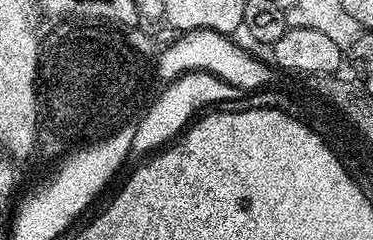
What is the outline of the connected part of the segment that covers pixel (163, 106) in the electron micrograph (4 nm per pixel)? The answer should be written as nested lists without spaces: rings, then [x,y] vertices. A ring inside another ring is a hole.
[[[183,73],[181,77],[175,78],[161,90],[163,91],[154,99],[153,106],[150,109],[148,106],[143,116],[136,122],[133,129],[133,142],[129,154],[125,157],[126,167],[144,167],[151,164],[151,159],[155,157],[158,150],[168,146],[202,111],[216,107],[218,110],[230,113],[239,107],[237,101],[239,90],[211,73]]]

